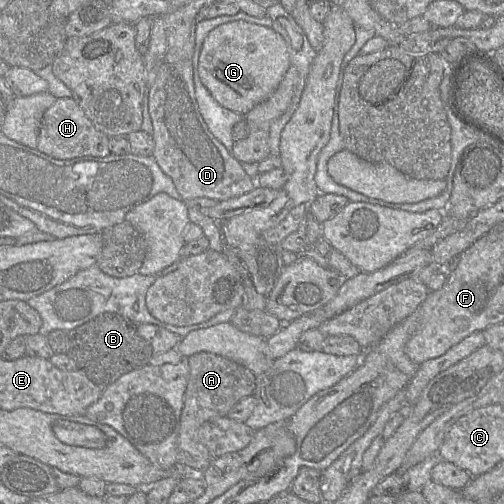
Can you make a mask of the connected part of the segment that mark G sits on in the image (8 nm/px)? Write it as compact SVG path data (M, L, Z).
M245 21L222 24L204 39L198 59L201 83L222 107L245 115L266 100L290 67L287 43L271 27Z

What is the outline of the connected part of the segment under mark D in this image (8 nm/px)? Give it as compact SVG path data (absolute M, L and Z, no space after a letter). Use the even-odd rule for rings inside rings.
M191 59L176 63L164 61L161 64L149 90L148 109L154 141L151 155L161 170L172 179L183 201L195 197L208 197L217 201L226 200L243 195L257 186L256 181L246 174L241 162L236 160L231 152L211 134L205 124L195 99Z

